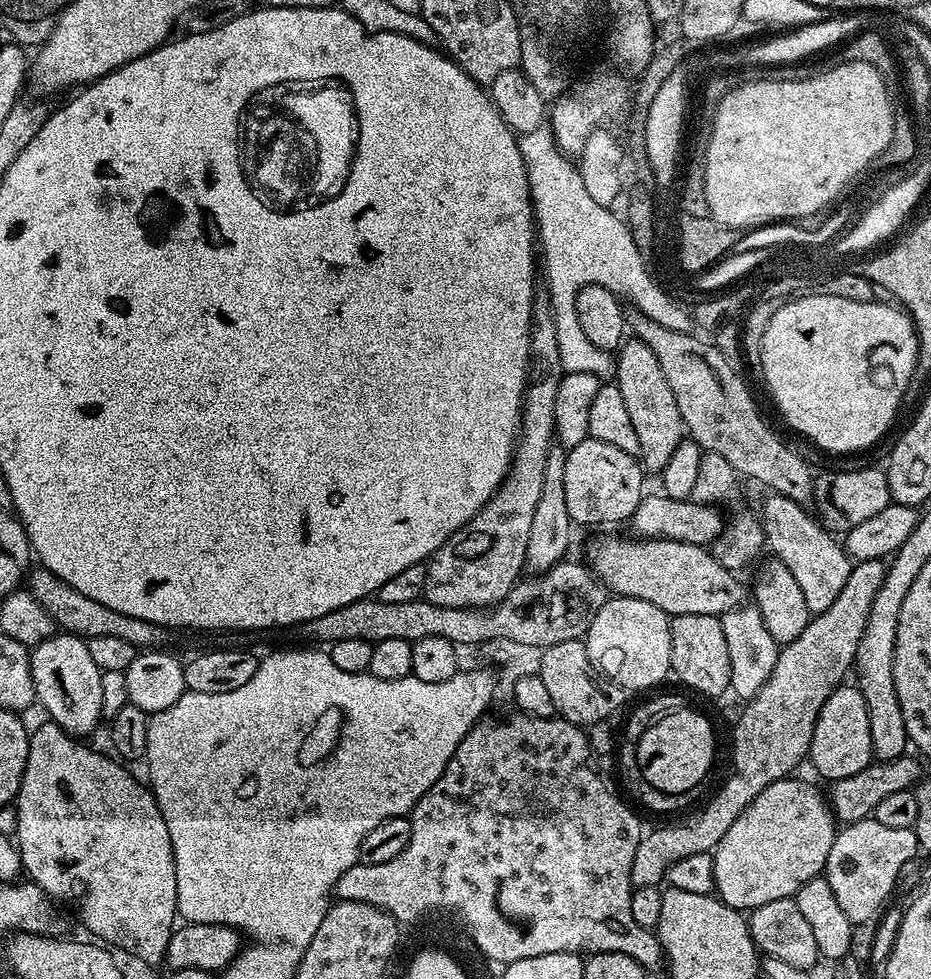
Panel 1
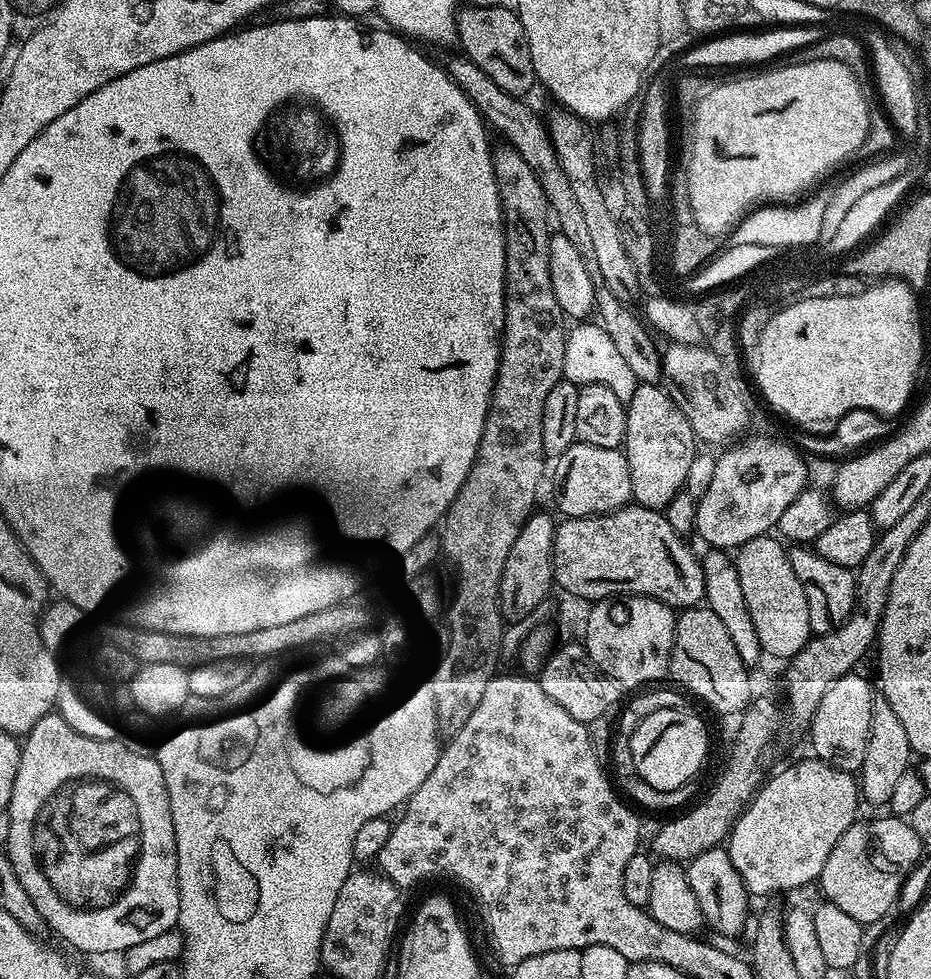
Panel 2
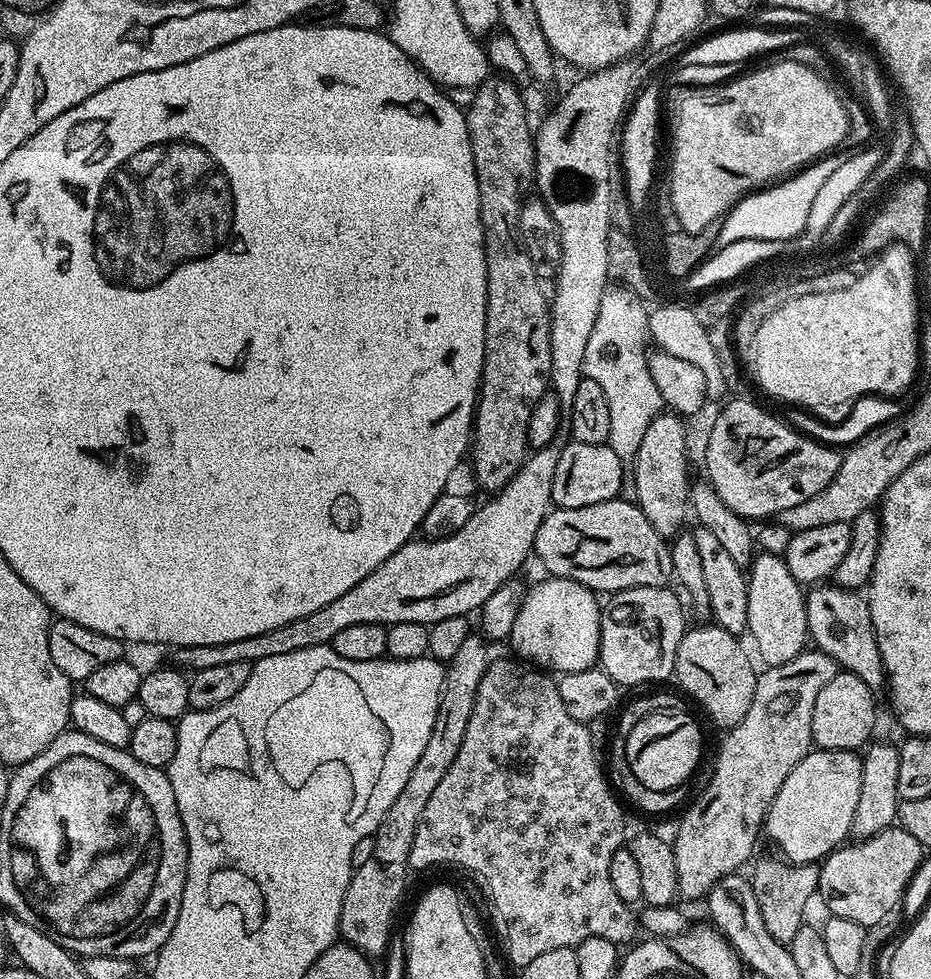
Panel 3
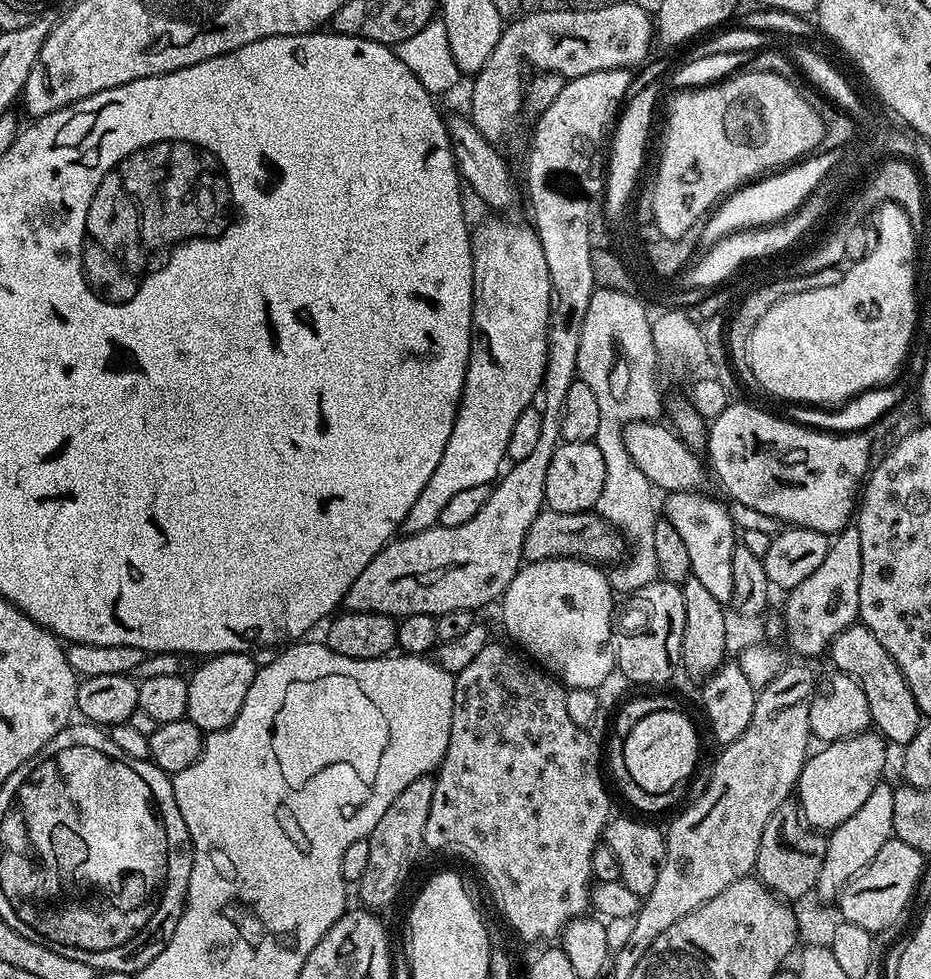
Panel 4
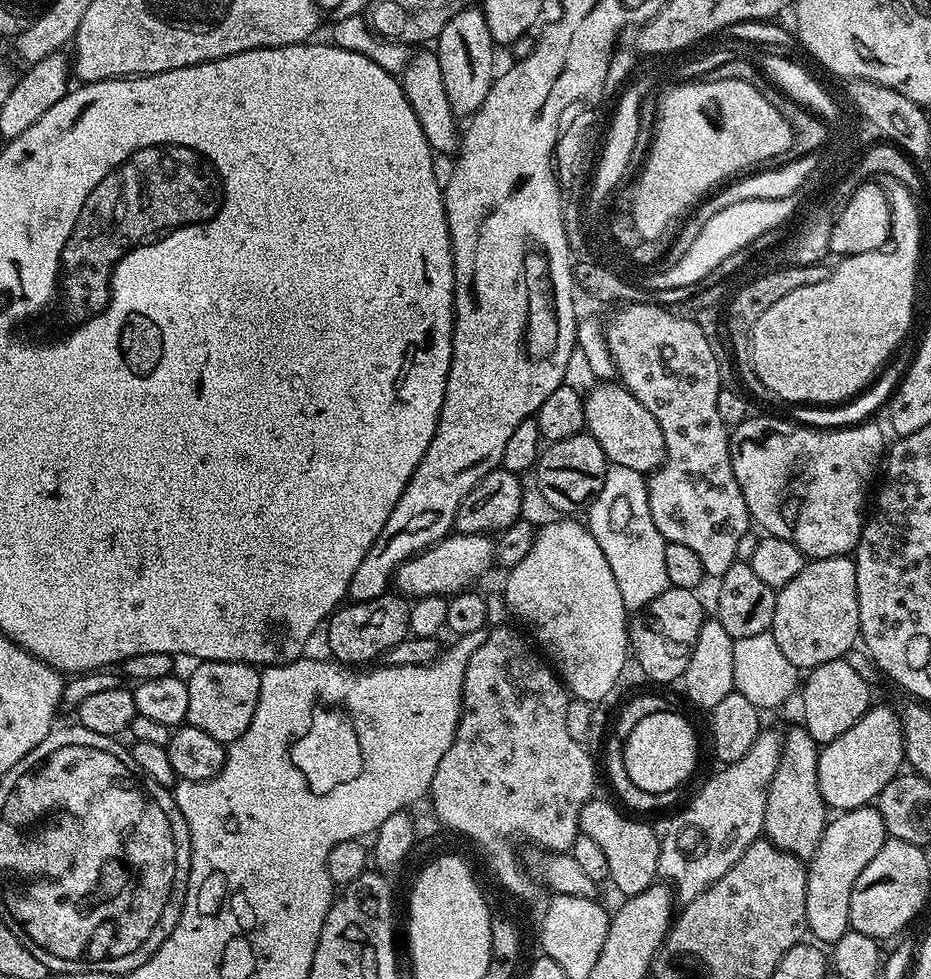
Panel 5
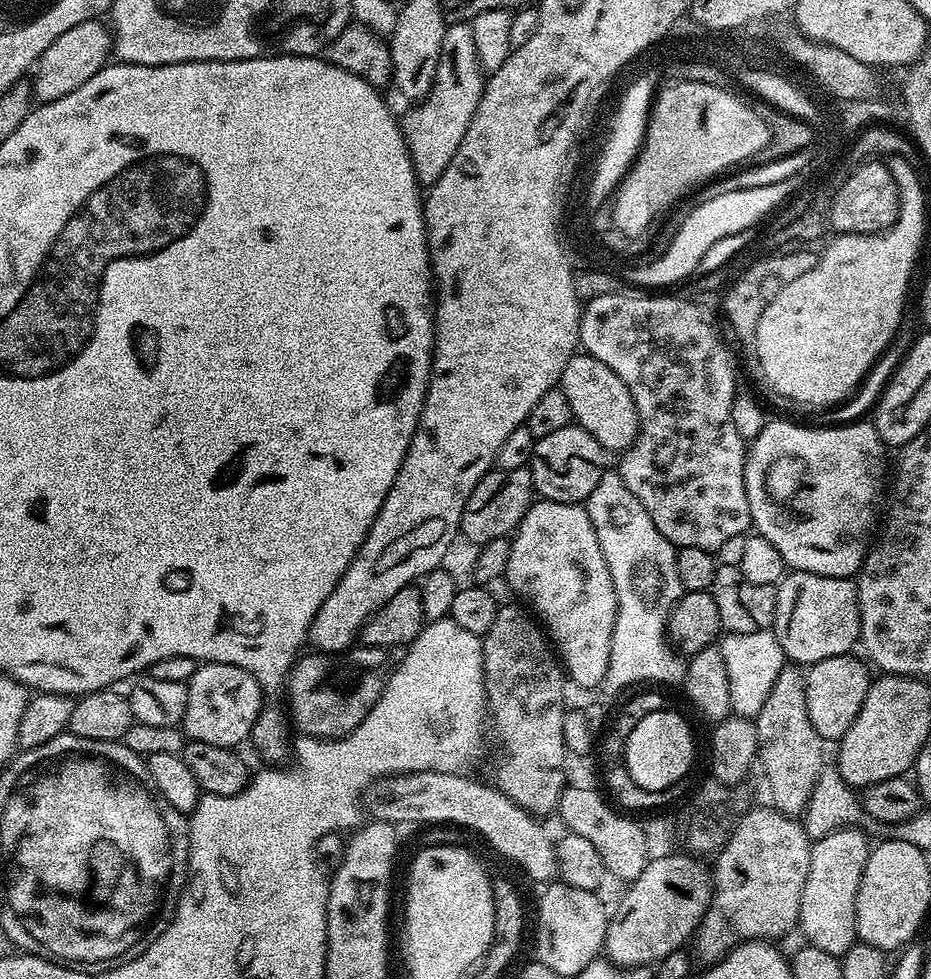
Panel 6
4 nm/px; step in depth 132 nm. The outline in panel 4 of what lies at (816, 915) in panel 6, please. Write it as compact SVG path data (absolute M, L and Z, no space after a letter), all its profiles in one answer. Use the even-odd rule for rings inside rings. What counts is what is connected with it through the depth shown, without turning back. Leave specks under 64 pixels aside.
M881 782L870 790L870 798L846 818L837 828L827 833L826 854L822 858L822 870L818 870L818 882L814 889L817 901L831 902L839 897L844 887L854 879L861 870L868 865L886 846L886 842L893 839L892 827L894 826L894 788L888 782Z

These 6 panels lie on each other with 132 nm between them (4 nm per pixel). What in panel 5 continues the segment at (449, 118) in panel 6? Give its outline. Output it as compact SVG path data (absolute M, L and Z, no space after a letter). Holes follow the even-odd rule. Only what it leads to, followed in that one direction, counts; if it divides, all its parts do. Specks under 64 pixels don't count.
M473 6L462 10L462 14L450 18L442 30L440 39L435 41L434 51L438 62L442 66L442 82L446 82L446 98L450 98L450 106L456 111L457 117L470 118L482 106L486 94L490 94L492 82L497 75L496 56L494 45L490 38L490 26L486 24L486 18L479 7Z

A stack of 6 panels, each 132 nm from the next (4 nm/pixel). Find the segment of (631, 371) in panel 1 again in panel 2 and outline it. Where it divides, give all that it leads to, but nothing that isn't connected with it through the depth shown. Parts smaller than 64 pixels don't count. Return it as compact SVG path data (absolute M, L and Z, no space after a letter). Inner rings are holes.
M637 383L634 394L626 402L628 421L626 422L626 438L622 451L630 466L630 486L632 500L643 508L663 510L675 498L677 492L687 485L690 474L690 462L694 462L698 451L698 441L686 414L676 405L673 393L667 387L660 388L659 383Z

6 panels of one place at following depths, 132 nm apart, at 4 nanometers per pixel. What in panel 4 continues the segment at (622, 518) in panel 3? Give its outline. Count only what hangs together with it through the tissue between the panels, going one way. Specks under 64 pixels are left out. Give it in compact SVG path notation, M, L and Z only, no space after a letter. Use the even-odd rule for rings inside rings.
M541 510L538 518L534 518L534 522L530 522L530 530L526 530L524 560L528 562L534 560L553 560L559 556L574 556L581 560L591 560L592 563L601 566L612 566L625 559L626 541L621 532L617 532L612 525L607 524L595 511L553 512L551 510Z

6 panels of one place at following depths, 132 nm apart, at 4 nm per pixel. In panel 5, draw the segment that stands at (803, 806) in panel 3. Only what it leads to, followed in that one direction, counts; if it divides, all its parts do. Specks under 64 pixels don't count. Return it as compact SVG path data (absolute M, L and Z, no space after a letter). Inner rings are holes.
M869 707L866 714L862 714L862 718L858 718L858 722L854 722L854 726L850 726L850 730L846 730L846 734L842 734L838 738L834 738L834 742L823 745L820 748L820 757L818 758L818 790L822 794L824 803L829 809L835 810L837 813L849 812L855 808L863 808L871 805L875 801L876 795L882 790L882 786L886 786L886 782L890 782L894 777L901 775L902 769L905 767L904 758L904 735L902 734L902 726L900 725L900 714L895 707L893 708L876 708Z

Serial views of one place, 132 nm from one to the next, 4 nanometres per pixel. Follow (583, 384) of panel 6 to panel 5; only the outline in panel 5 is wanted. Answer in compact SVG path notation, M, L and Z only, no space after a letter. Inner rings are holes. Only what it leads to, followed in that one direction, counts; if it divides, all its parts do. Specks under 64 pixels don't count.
M596 382L584 396L584 427L589 436L602 446L609 464L626 466L651 474L664 463L664 439L662 426L654 414L630 394L630 390L619 382Z

